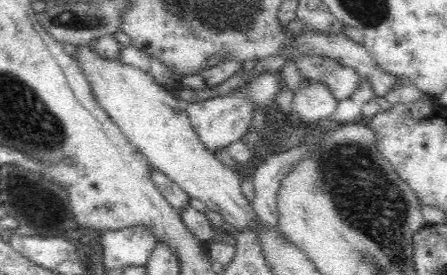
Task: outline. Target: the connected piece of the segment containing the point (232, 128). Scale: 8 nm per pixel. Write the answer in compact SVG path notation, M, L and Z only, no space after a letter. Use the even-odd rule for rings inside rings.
M280 71L262 73L249 79L240 89L226 95L212 97L203 101L187 102L186 108L190 123L206 149L216 153L217 149L227 148L230 143L240 140L250 127L254 115L254 105L259 105L268 112L275 103L280 83Z

